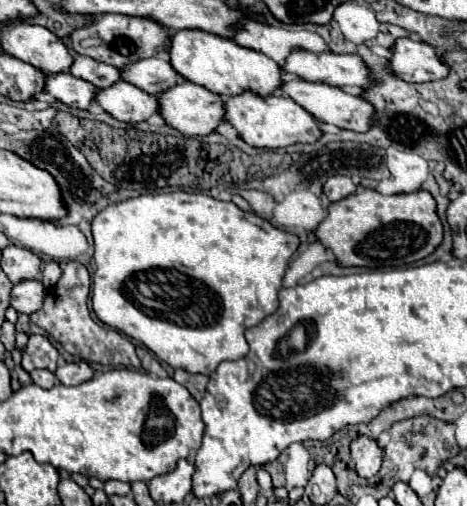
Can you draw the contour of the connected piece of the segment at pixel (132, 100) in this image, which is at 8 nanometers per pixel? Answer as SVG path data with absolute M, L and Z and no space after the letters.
M119 81L109 89L101 89L95 101L115 119L125 123L141 123L147 121L151 115L159 113L157 95L145 93L143 89L127 81Z

